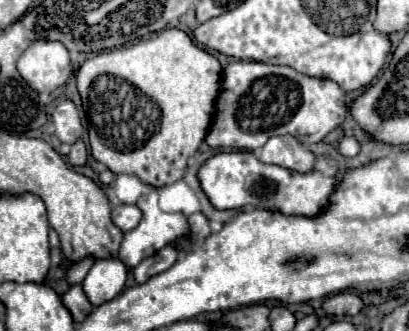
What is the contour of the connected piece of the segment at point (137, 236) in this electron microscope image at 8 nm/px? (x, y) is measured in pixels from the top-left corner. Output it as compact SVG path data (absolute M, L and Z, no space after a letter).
M152 192L150 196L144 196L138 200L138 208L142 210L142 220L140 224L124 234L120 252L118 252L118 260L122 260L126 266L136 266L140 264L144 258L148 258L150 254L158 252L162 246L166 246L168 242L180 242L182 248L186 248L186 236L188 236L188 222L184 214L168 214L162 212L158 206L158 194Z

